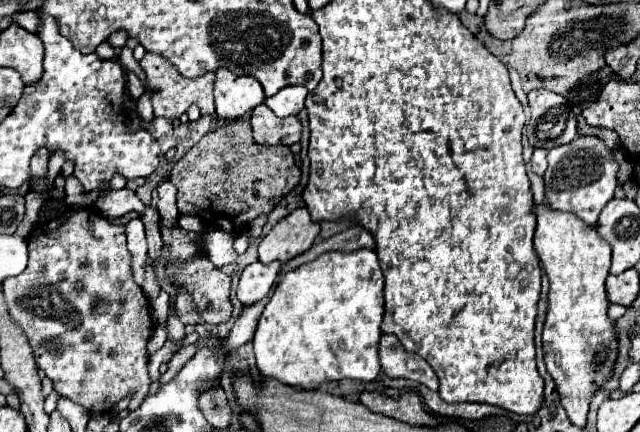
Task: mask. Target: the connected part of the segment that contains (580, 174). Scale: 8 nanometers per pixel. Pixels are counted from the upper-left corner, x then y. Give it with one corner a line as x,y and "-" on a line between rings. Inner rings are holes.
578,136
574,142
548,150
548,170
544,174
546,182
546,202
554,210
566,210
578,214
588,226
594,226
600,210
614,198
618,164
612,150
596,136

